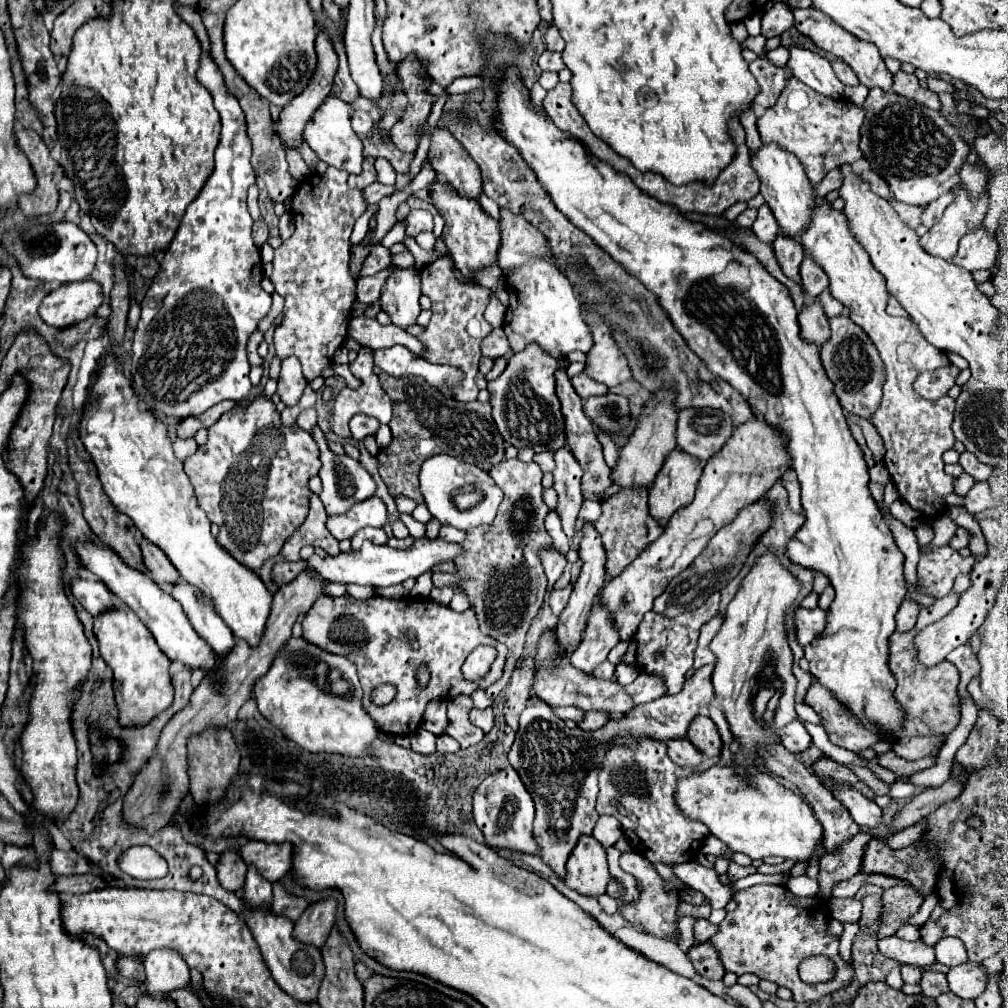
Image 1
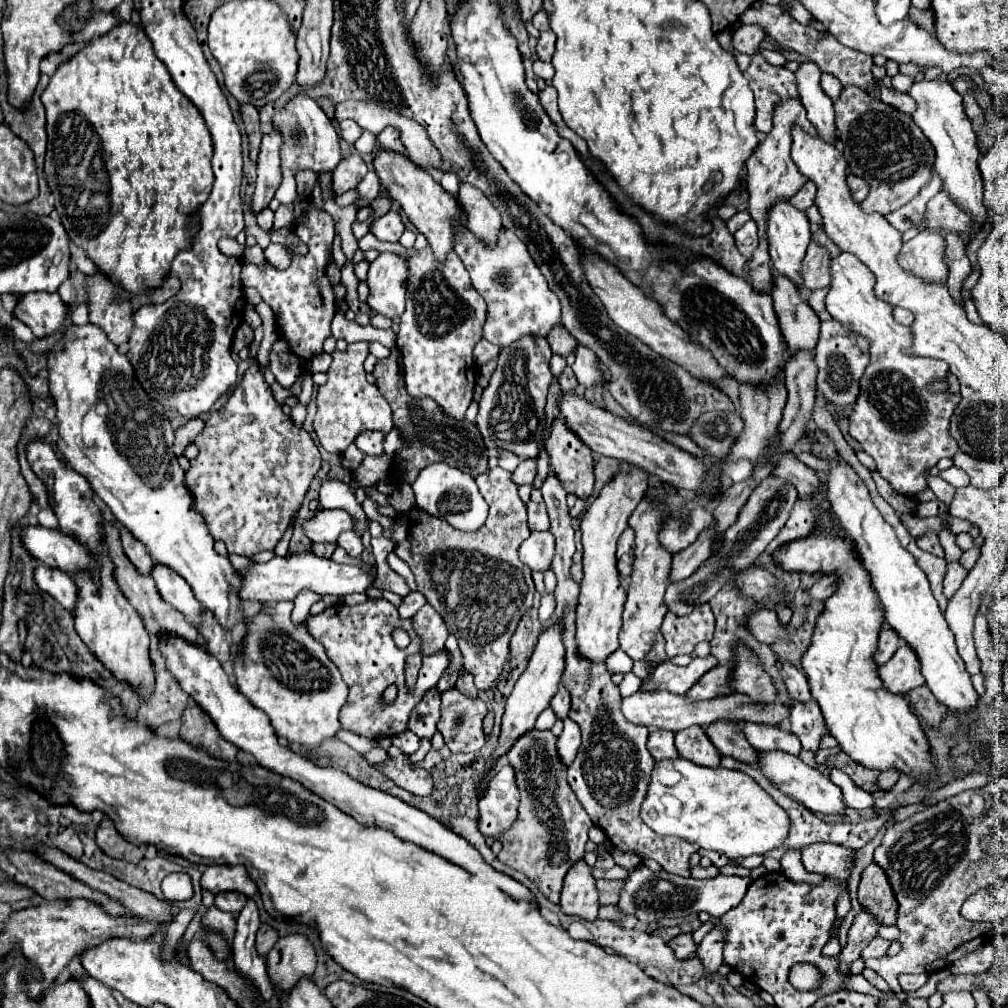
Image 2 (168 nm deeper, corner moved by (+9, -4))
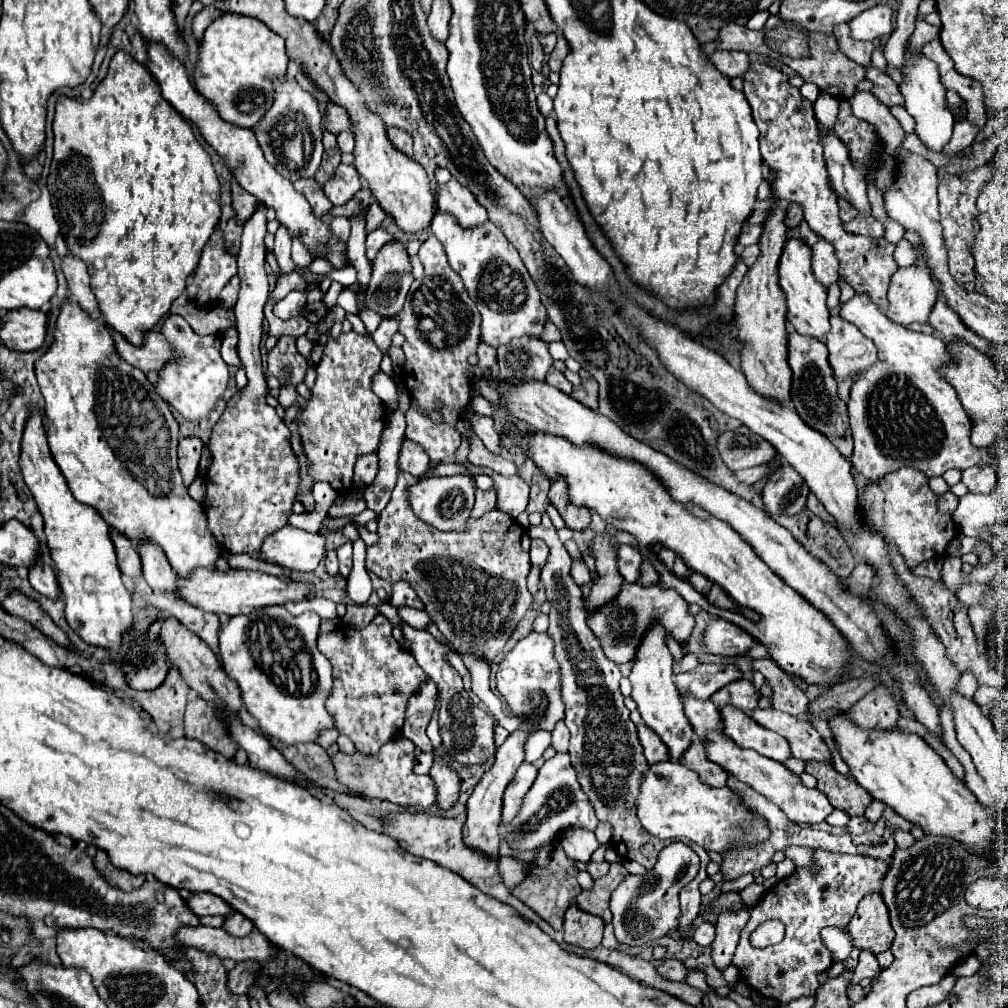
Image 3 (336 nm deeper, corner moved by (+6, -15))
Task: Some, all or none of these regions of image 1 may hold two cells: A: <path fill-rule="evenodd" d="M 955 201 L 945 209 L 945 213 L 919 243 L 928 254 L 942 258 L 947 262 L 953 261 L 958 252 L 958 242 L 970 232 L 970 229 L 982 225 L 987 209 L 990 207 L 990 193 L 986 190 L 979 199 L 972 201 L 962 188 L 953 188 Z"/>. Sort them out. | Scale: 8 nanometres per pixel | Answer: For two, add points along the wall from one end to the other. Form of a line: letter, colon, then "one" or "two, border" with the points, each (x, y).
A: one

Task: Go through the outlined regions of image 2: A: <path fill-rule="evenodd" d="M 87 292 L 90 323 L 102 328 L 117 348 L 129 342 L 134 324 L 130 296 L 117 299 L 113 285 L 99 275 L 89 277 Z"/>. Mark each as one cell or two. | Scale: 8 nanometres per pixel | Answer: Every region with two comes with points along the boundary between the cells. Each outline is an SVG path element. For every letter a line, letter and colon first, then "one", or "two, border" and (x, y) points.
A: one

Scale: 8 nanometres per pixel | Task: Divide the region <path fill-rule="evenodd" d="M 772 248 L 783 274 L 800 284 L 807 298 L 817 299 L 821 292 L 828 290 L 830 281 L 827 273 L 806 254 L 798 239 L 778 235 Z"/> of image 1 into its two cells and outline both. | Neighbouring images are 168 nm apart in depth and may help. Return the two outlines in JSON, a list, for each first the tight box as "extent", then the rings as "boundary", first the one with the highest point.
[{"extent":[772,235,806,285],"boundary":[[[783,235],[776,236],[772,245],[775,259],[779,264],[783,274],[790,278],[792,282],[802,285],[800,276],[801,263],[805,258],[806,252],[802,248],[798,239],[789,239]]]},{"extent":[800,254,830,299],"boundary":[[[808,254],[805,255],[803,263],[801,263],[800,276],[804,295],[810,299],[817,299],[817,296],[828,290],[830,285],[827,273]]]}]

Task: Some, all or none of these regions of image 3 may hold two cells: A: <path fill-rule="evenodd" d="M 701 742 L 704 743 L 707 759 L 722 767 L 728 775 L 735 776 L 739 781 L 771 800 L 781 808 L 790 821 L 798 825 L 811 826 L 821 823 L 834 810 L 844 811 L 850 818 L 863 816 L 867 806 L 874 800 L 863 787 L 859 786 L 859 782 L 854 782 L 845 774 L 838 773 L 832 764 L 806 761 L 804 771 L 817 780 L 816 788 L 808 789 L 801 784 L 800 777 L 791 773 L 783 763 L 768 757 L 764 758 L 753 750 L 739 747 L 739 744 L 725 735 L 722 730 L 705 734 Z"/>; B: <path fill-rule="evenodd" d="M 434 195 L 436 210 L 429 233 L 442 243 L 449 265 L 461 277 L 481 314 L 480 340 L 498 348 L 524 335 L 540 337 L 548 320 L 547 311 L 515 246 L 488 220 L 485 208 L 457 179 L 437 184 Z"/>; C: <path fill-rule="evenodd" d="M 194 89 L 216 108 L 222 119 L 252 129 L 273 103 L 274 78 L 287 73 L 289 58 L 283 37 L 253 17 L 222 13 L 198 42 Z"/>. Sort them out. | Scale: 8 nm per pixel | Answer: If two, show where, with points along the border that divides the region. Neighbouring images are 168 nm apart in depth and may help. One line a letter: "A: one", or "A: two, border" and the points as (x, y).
A: two, border (815, 788), (824, 794), (834, 809)
B: two, border (436, 210), (452, 214), (462, 226), (466, 227), (478, 225), (488, 220)
C: one

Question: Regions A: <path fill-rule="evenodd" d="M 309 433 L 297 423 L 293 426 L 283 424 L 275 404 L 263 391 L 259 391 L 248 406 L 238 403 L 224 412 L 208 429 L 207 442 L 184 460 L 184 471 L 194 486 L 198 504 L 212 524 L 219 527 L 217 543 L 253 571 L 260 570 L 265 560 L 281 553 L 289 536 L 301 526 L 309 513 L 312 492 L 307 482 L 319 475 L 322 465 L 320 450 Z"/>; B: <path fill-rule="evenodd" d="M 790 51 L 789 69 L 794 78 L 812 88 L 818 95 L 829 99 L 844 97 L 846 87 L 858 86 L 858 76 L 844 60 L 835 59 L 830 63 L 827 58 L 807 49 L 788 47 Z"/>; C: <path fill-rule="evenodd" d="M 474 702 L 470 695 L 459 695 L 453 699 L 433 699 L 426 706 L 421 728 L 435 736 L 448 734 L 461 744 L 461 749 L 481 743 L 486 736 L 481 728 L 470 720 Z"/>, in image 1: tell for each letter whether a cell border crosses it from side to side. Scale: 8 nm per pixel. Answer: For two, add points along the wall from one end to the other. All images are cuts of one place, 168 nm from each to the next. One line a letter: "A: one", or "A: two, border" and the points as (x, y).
A: one
B: two, border (832, 63), (832, 70), (845, 87)
C: two, border (447, 700), (446, 716), (445, 732)

